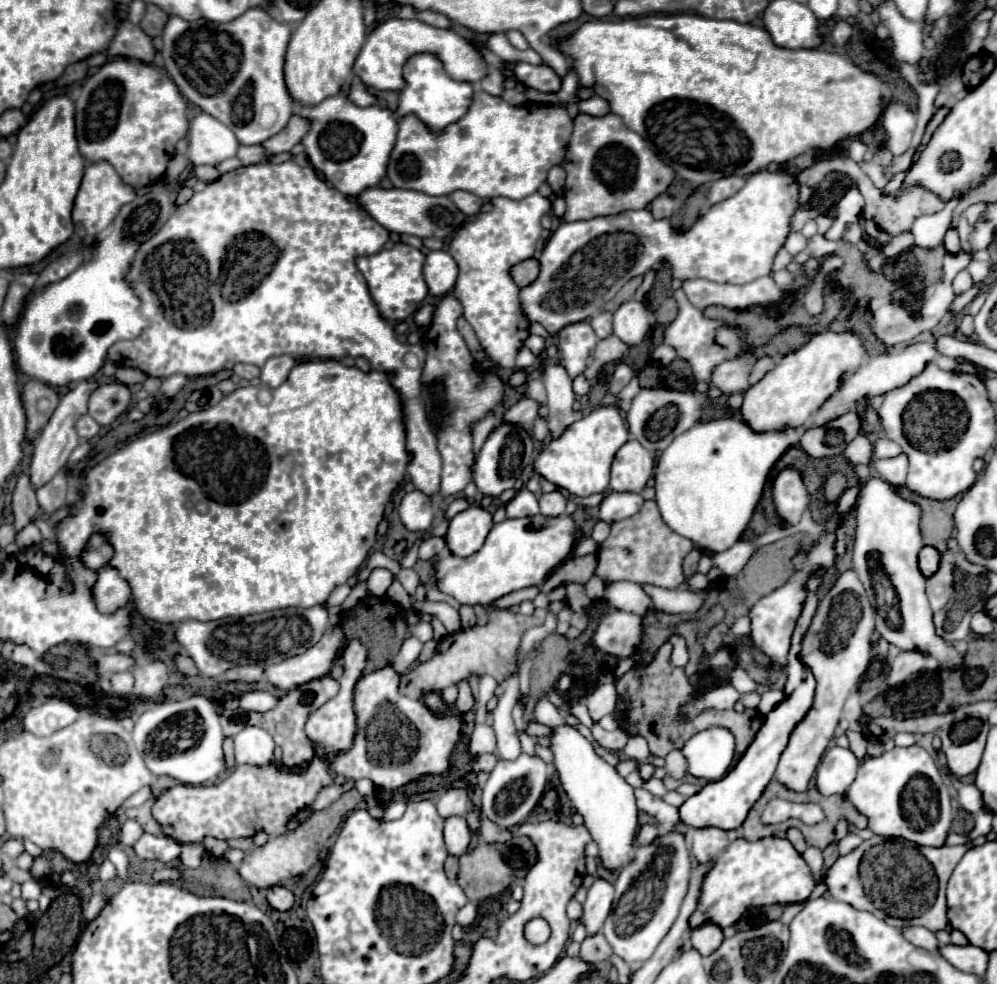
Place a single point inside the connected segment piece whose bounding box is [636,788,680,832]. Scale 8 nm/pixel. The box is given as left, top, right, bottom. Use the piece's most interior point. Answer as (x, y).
(666, 815)

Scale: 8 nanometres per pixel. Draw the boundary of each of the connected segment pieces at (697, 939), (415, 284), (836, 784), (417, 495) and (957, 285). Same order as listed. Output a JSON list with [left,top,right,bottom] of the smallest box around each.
[[692,922,722,956],[356,242,428,322],[816,748,860,796],[398,490,434,530],[954,270,974,294]]

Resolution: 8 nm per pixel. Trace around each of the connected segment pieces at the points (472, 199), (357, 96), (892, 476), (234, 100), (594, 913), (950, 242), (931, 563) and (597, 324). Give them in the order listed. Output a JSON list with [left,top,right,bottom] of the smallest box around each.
[[450,190,484,216],[350,78,376,106],[872,454,908,486],[160,8,294,144],[582,878,614,936],[944,228,960,252],[918,546,940,576],[590,312,612,338]]

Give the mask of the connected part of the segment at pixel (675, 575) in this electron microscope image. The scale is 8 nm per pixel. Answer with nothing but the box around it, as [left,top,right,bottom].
[596,500,694,588]

